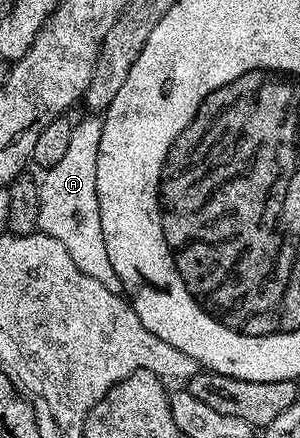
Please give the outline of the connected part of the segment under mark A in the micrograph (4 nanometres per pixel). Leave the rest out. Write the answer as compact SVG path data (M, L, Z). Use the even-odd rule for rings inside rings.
M90 113L87 119L75 122L72 126L72 141L68 145L64 158L56 161L56 165L45 168L43 179L38 183L40 193L40 217L38 231L48 237L56 237L64 249L68 249L68 257L76 261L76 269L80 273L88 273L104 285L109 291L122 291L120 277L116 277L116 269L112 269L112 260L108 258L108 249L104 249L104 229L100 229L100 205L96 197L96 157L100 153L100 137L102 136L102 119L97 114Z

